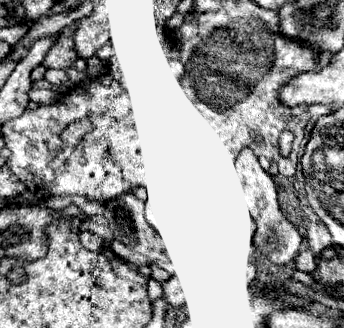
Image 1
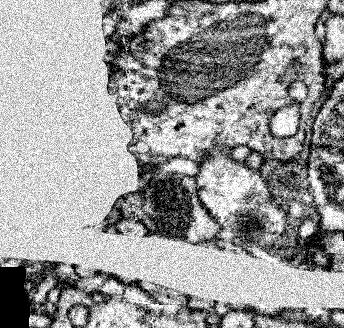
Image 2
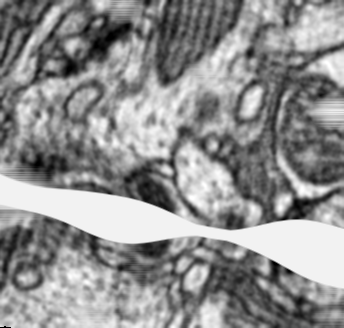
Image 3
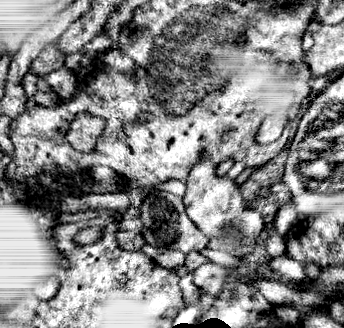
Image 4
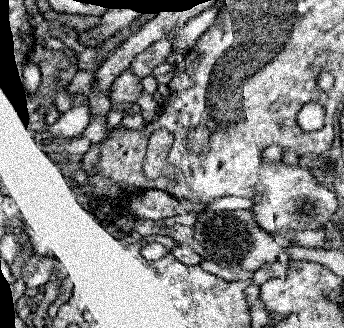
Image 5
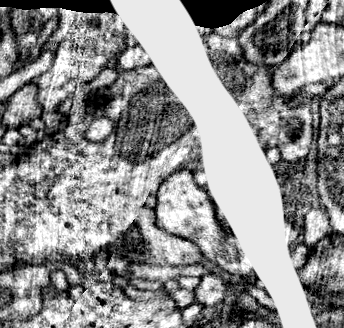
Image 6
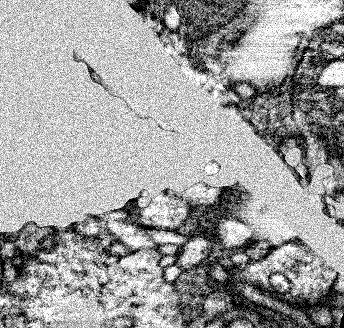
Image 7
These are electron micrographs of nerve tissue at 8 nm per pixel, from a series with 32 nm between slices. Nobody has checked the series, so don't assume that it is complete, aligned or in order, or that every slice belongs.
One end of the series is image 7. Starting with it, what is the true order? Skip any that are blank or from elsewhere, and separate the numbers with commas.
7, 6, 1, 3, 4, 2, 5

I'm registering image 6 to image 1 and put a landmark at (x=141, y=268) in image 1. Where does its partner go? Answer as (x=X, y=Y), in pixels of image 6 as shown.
(x=166, y=284)

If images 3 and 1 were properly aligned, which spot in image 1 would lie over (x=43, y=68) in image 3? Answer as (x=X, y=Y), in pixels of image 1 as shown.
(x=33, y=98)

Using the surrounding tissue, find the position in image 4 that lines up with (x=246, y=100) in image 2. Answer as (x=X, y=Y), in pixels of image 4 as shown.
(x=231, y=108)

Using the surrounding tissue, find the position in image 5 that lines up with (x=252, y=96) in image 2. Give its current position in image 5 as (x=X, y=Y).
(x=279, y=85)

